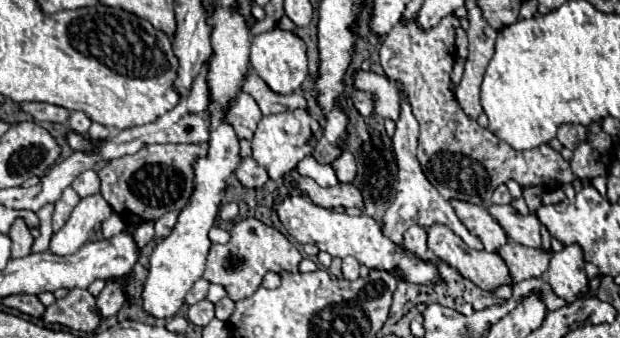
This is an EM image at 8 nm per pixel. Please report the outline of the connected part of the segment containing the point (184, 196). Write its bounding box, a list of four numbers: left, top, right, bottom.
[99,144,207,224]

